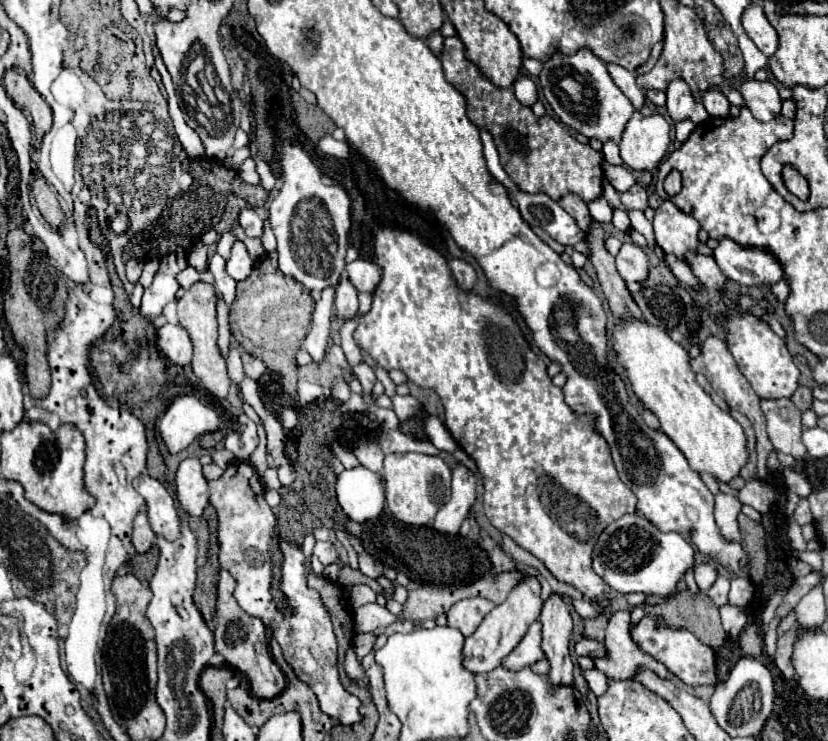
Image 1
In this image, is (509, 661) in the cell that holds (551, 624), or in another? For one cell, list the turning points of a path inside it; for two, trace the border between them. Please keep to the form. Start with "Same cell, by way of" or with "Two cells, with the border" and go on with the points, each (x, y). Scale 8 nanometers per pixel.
Two cells, with the border (539, 619), (539, 621), (542, 623), (541, 647), (544, 651), (545, 659)

